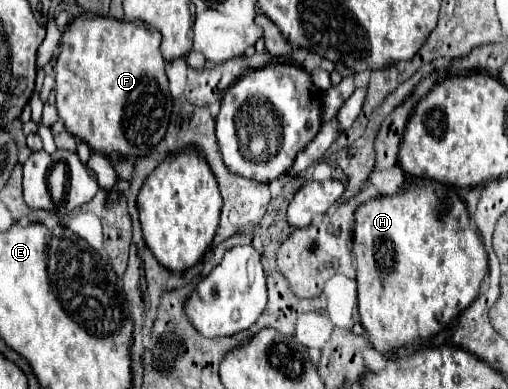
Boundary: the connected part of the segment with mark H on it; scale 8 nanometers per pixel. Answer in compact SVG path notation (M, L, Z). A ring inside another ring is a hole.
M409 178L407 186L393 196L365 202L355 212L353 256L357 262L359 318L373 348L396 353L431 339L445 329L479 296L481 280L487 274L487 252L479 234L471 228L465 202L453 188L421 178Z

